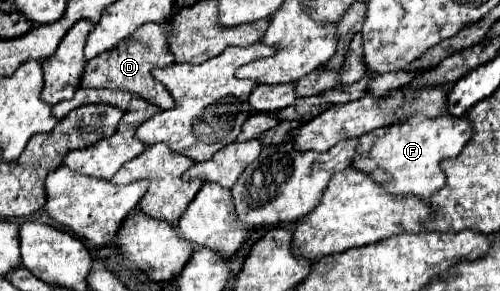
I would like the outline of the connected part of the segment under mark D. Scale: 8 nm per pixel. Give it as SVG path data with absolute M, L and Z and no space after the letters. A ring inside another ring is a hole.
M169 23L161 25L143 25L137 29L131 37L121 41L115 49L109 49L95 59L91 59L83 71L81 87L109 87L109 89L123 89L141 95L143 99L151 101L153 105L161 109L173 109L173 97L171 93L161 85L153 83L151 71L155 67L169 67L175 63L173 53L169 51Z

